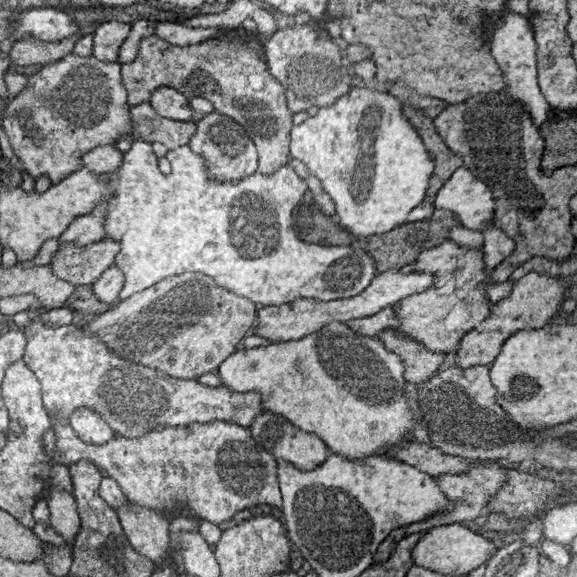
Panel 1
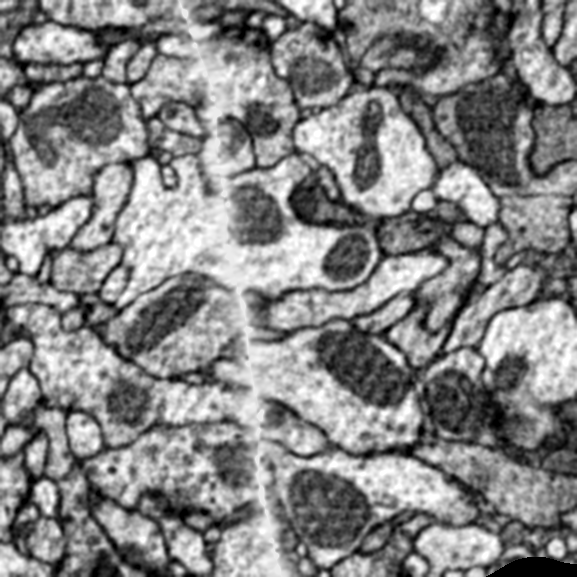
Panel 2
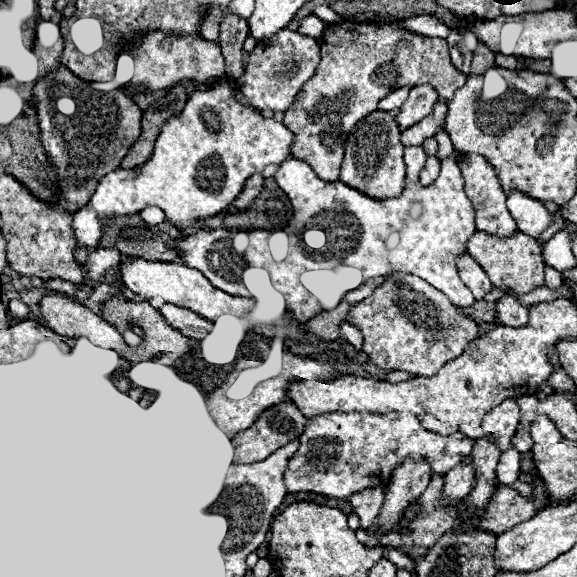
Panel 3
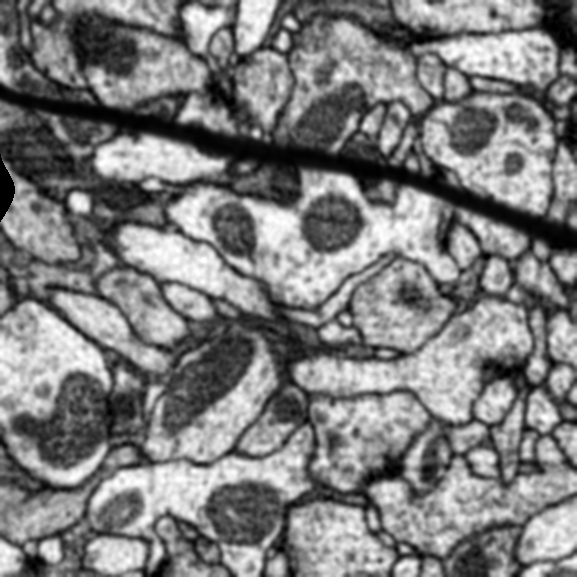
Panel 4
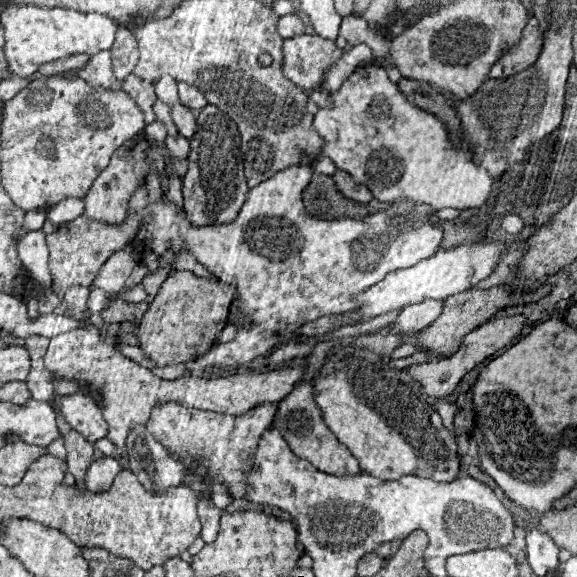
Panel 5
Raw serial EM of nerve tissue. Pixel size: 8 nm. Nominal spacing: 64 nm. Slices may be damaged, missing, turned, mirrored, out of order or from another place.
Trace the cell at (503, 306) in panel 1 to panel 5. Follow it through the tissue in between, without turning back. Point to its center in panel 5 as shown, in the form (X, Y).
(439, 379)

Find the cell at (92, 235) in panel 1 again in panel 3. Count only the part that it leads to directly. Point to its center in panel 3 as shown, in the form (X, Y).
(479, 179)

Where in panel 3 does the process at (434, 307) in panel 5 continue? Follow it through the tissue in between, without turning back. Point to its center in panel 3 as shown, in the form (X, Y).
(194, 327)

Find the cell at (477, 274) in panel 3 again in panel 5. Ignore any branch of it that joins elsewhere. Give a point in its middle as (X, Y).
(112, 277)

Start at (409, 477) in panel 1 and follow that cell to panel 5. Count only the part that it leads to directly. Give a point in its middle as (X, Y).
(339, 519)

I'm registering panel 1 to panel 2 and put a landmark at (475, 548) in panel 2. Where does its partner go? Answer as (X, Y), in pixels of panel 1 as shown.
(472, 553)

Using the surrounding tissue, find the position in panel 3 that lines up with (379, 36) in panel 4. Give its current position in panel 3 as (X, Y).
(415, 22)

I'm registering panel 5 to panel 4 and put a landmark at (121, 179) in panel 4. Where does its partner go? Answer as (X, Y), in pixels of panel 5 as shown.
(468, 207)

